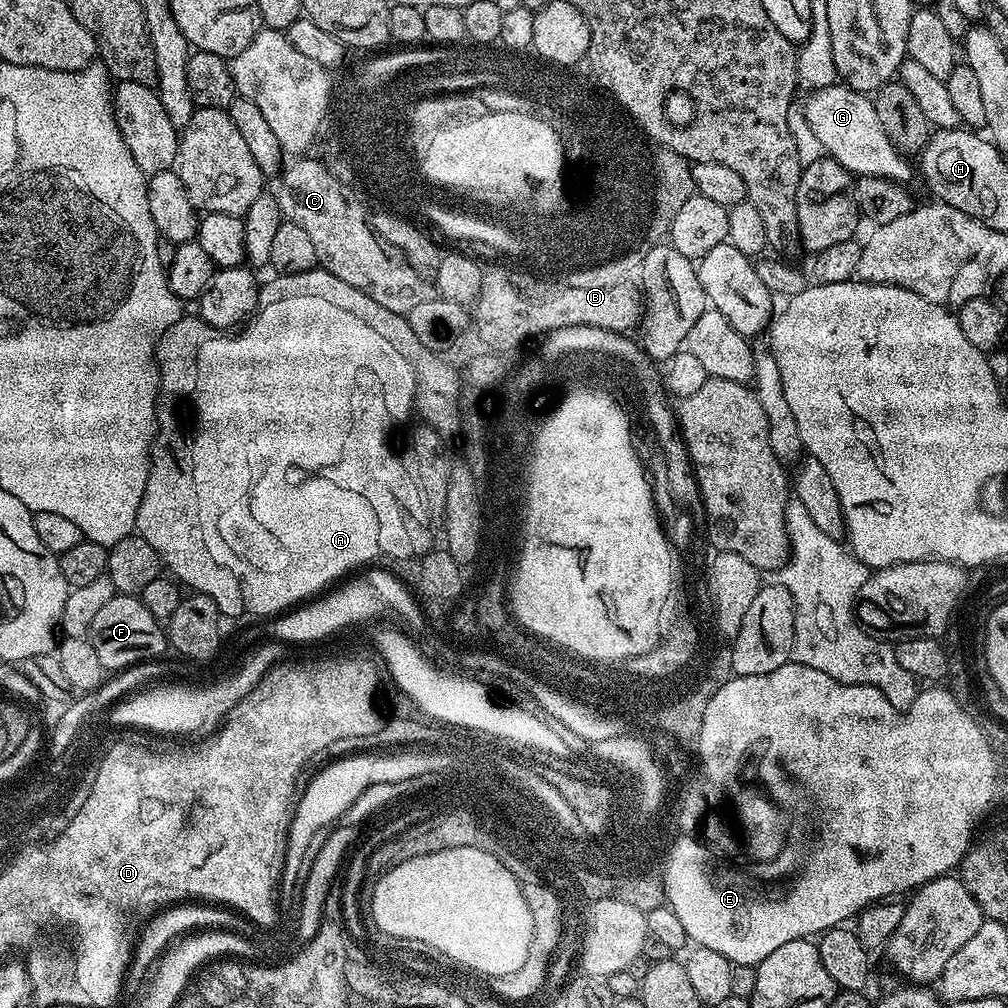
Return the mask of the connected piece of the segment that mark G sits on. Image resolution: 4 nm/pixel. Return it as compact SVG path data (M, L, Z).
M837 82L829 88L815 89L809 96L812 97L802 111L812 127L811 135L816 136L827 155L856 176L881 176L908 182L912 176L909 157L892 143L882 122L878 122L875 103L865 93Z

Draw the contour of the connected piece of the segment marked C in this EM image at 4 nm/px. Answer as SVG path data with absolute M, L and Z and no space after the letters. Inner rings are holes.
M296 158L291 163L278 176L280 210L285 221L306 230L319 267L342 278L342 282L350 282L350 286L358 286L362 294L370 294L370 298L374 298L378 306L386 306L386 310L406 314L418 306L418 302L431 298L434 288L423 271L412 272L412 268L404 264L404 254L399 249L380 241L378 233L367 230L361 209L348 201L324 169L311 164L308 158Z

